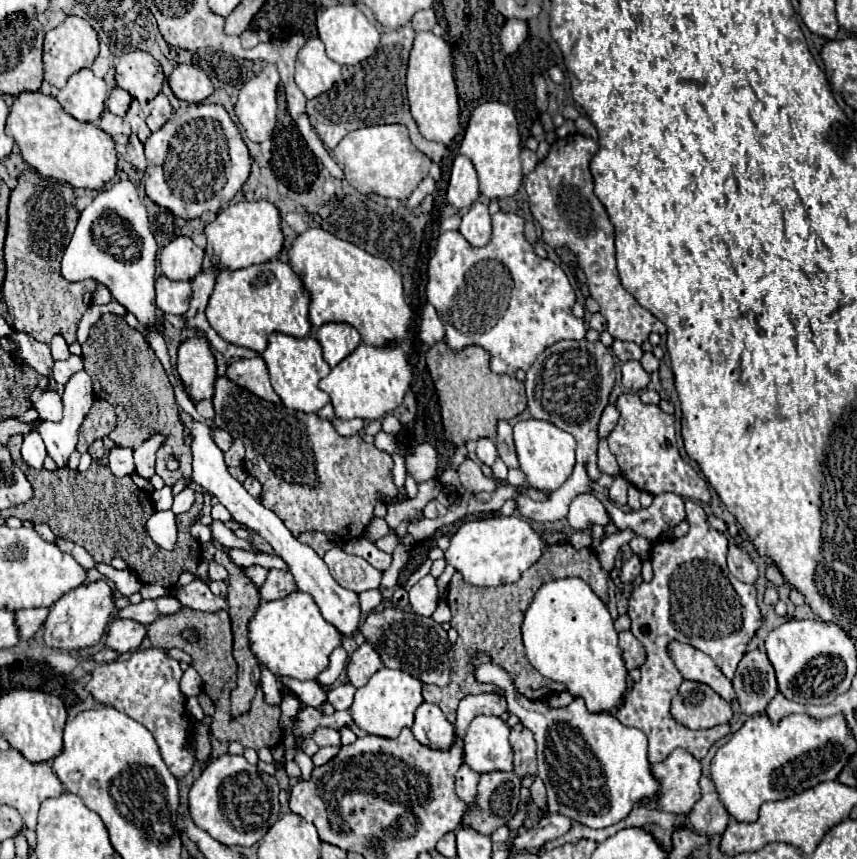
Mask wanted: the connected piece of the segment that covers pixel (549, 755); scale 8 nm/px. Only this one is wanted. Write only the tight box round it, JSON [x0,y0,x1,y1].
[470,654,662,828]

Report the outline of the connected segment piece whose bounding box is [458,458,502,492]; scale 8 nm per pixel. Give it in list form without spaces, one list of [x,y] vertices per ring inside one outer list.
[[[466,458],[460,468],[458,468],[458,474],[460,474],[460,480],[462,480],[462,486],[470,492],[494,492],[496,488],[500,488],[502,484],[496,480],[496,478],[488,478],[480,472],[480,466],[476,462],[472,462],[470,458]]]

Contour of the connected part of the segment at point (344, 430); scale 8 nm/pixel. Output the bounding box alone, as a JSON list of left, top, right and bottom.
[332,418,364,436]

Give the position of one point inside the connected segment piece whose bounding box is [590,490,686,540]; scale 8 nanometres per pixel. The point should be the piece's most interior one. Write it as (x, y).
(667, 511)

